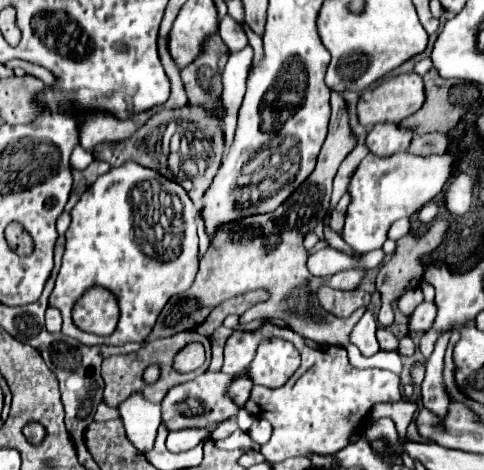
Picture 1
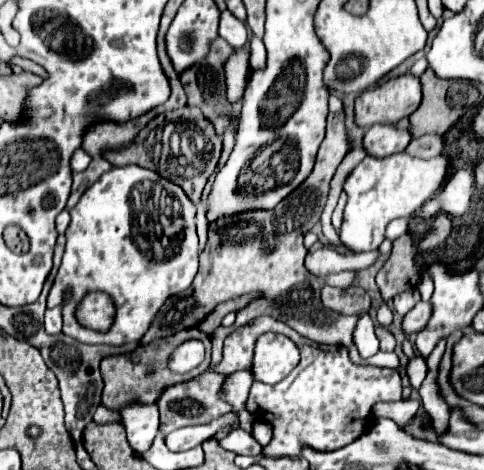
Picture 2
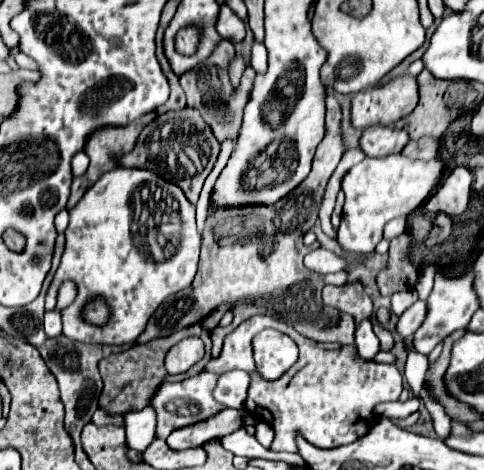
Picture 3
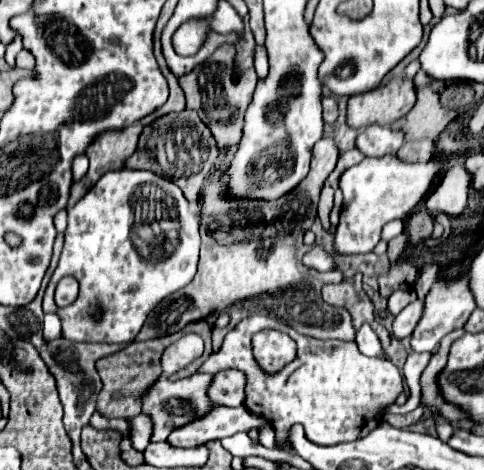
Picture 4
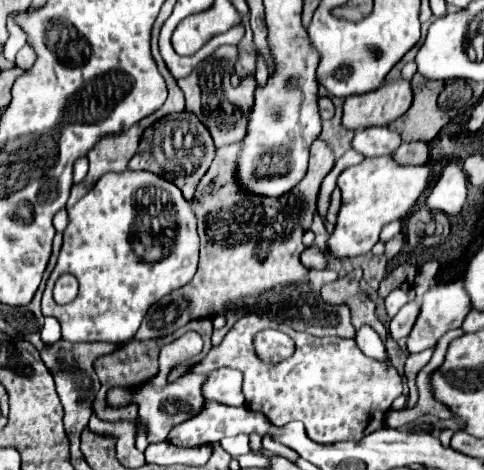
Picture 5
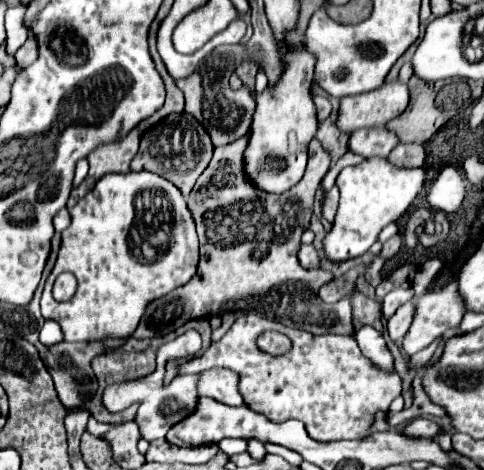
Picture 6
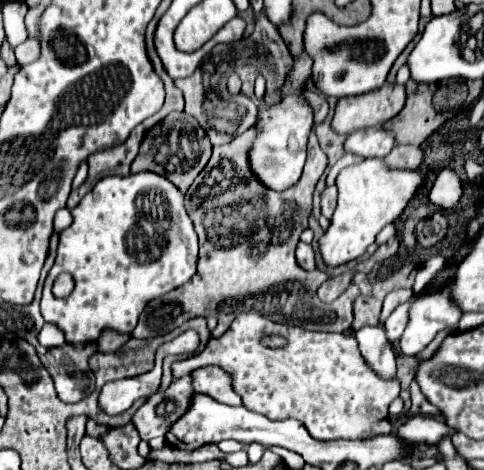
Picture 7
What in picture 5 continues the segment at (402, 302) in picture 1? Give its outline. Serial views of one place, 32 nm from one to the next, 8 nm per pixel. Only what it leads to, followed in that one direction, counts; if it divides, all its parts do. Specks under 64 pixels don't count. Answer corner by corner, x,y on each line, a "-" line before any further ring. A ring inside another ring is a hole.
410,288
410,290
392,290
388,296
386,296
386,300
384,300
384,304
386,304
386,314
388,316
394,316
406,302
410,302
410,300
414,300
414,290

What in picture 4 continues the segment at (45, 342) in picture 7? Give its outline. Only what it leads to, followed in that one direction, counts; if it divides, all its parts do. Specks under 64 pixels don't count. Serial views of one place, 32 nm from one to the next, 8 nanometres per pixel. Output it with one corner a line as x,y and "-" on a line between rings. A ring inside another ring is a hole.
46,314
44,316
44,340
56,340
60,338
61,334
61,321
54,316
54,314

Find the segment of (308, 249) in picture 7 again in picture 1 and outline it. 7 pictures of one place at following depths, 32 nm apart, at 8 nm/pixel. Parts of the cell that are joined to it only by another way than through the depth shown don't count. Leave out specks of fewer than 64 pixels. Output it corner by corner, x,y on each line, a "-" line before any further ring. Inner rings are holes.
324,248
308,258
308,270
314,276
326,278
328,274
336,274
346,268
375,268
382,264
385,253
382,249
377,249
360,256
346,256
344,252
338,252
334,248

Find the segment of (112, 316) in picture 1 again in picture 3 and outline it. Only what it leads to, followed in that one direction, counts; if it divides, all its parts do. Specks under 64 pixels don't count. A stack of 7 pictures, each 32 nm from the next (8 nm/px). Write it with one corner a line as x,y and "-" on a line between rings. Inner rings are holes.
94,300
92,304
88,304
88,308
86,308
86,312
84,312
84,318
86,318
88,322
100,326
100,324
104,324
106,318
108,318
108,308
104,306
102,300

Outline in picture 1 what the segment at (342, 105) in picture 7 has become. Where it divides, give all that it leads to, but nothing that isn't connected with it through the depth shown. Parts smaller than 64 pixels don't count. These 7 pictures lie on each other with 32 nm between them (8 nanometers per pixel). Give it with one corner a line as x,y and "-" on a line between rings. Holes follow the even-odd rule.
400,74
394,78
384,80
382,84
374,86
374,90
366,90
362,94
362,98
358,100
358,122
366,128
372,128
374,124
380,122
400,122
404,118
408,118
410,114
414,114
424,102
424,84
422,78
418,74

